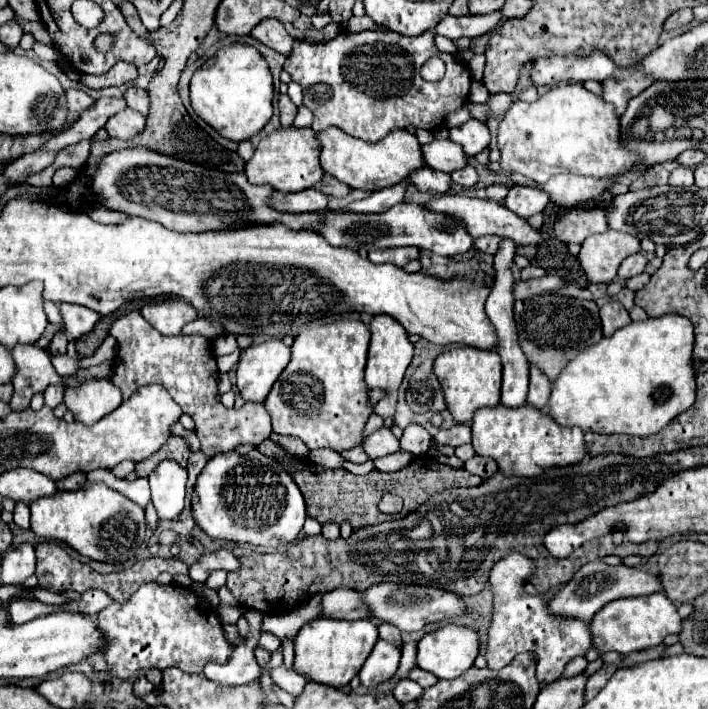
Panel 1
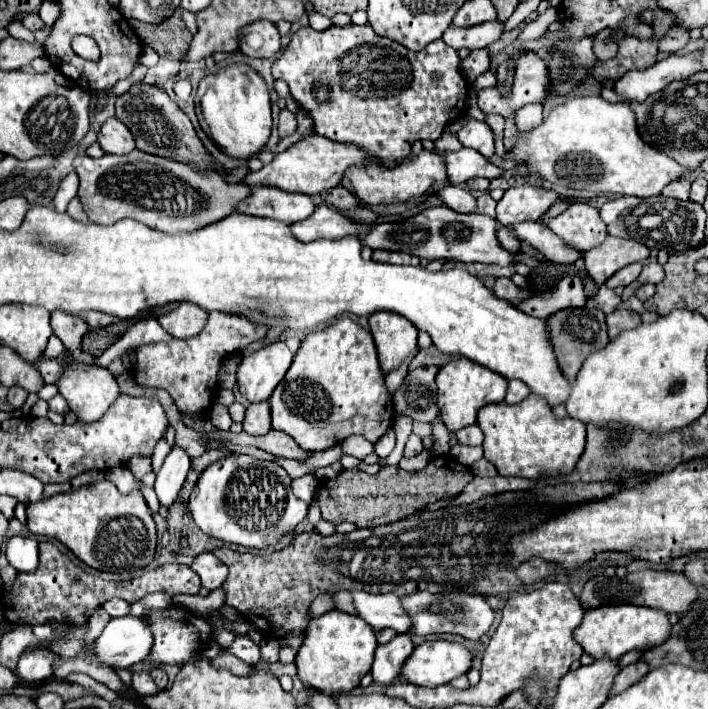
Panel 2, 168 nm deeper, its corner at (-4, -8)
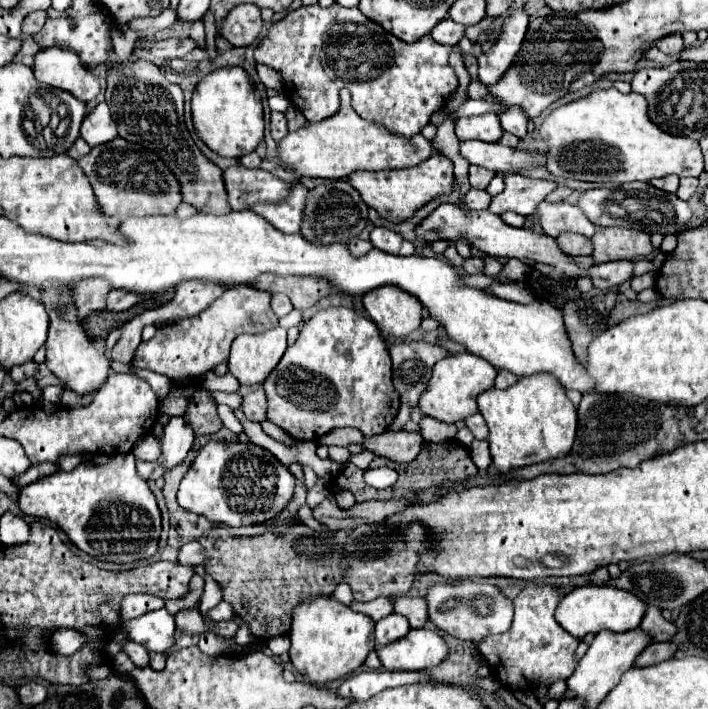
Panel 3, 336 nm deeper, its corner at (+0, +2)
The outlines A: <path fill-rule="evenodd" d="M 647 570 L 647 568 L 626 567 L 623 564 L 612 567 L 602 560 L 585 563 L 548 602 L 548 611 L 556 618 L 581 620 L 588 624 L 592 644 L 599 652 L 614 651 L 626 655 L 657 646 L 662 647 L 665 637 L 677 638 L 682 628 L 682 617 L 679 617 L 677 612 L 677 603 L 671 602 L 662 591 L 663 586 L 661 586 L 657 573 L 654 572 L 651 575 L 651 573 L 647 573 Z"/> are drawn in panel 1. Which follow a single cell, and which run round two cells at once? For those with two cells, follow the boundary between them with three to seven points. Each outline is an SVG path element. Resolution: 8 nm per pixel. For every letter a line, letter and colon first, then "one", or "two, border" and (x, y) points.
A: two, border (661, 590), (656, 590), (642, 596), (613, 600), (603, 606), (590, 619), (588, 624)

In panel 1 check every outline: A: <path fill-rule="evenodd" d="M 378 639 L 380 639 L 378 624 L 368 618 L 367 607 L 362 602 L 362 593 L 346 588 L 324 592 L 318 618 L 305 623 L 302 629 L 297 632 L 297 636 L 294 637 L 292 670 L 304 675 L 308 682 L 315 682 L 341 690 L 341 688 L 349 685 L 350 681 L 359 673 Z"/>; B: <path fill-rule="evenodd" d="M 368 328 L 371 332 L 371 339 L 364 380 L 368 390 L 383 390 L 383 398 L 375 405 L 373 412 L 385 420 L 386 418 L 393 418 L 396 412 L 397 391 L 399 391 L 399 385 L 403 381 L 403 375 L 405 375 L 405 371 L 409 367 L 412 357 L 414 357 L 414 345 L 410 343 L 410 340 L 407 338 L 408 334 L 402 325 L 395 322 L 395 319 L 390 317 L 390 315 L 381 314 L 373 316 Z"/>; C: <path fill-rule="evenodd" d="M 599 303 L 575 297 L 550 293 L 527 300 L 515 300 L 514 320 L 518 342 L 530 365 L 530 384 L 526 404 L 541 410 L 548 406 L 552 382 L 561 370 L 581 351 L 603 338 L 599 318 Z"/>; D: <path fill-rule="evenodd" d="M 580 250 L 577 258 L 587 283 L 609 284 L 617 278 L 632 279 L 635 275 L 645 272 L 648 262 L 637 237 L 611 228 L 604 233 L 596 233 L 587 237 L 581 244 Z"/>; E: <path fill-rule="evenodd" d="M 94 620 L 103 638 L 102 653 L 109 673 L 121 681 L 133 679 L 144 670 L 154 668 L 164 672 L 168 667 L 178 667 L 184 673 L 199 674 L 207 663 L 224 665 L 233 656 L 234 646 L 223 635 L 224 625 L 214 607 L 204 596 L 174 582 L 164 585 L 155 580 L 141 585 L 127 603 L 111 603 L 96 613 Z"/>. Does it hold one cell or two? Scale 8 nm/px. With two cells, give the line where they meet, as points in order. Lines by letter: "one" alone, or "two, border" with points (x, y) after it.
A: two, border (318, 618), (343, 619), (368, 618)
B: one
C: two, border (530, 366), (532, 365), (537, 368), (551, 382)
D: two, border (642, 251), (630, 254), (619, 265), (617, 269), (618, 277)
E: one

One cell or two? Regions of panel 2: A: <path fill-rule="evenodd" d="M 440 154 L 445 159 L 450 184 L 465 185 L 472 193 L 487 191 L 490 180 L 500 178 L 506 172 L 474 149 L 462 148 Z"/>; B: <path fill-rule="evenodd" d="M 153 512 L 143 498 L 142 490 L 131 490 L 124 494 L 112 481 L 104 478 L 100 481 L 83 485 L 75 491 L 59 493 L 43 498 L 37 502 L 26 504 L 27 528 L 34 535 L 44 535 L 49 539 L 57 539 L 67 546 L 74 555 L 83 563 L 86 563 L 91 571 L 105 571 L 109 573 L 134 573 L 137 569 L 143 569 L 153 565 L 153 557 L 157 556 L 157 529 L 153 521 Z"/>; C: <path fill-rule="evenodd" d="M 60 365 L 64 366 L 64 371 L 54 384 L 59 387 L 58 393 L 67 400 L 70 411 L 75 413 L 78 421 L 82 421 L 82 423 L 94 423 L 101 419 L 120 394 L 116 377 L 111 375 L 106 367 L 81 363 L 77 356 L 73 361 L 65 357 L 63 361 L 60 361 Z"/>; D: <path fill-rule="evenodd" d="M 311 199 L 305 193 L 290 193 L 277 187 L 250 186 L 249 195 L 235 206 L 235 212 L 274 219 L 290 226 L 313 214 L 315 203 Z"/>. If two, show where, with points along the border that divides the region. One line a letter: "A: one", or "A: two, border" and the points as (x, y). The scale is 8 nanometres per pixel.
A: two, border (490, 179), (481, 176), (471, 177), (465, 184)
B: one
C: one
D: one

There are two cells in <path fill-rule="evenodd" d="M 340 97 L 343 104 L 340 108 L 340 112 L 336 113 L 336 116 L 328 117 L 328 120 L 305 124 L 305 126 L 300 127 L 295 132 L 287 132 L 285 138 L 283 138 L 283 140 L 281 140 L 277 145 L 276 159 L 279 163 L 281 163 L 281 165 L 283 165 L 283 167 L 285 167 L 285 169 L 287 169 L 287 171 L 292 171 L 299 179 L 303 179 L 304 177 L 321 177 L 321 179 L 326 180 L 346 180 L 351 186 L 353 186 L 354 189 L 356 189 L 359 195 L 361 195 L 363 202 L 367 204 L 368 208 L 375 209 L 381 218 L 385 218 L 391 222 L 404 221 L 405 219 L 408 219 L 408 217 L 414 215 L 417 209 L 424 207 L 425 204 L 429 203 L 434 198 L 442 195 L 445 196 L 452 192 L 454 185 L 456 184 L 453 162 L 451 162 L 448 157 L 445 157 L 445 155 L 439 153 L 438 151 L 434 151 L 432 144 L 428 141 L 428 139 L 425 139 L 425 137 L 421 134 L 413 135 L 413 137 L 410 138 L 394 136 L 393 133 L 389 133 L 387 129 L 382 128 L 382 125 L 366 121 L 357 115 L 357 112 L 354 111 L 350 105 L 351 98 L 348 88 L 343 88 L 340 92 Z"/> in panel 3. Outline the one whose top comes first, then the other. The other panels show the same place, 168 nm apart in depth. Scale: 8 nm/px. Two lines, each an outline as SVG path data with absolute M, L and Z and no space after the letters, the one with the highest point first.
M343 88L340 97L343 104L336 116L305 124L295 132L287 132L285 138L277 145L276 159L299 179L321 177L326 180L346 180L349 174L355 171L414 167L434 153L431 142L421 134L410 138L394 136L382 128L382 125L359 117L350 105L348 88Z
M434 151L428 159L421 161L420 165L414 165L414 167L379 171L355 171L349 174L346 181L361 195L363 202L367 204L368 208L375 209L381 218L391 222L400 222L408 219L408 217L415 214L417 209L424 207L425 204L434 198L450 194L456 184L453 162L438 151Z

